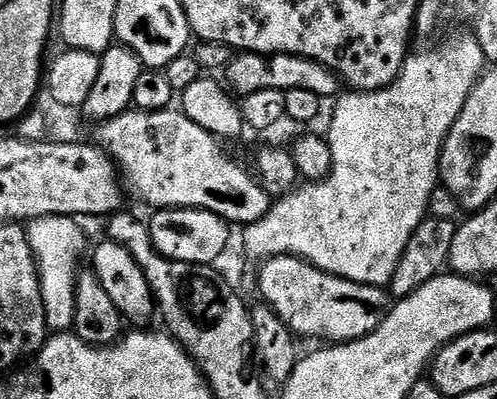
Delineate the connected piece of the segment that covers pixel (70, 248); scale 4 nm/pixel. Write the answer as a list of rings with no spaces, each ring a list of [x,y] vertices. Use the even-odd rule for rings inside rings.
[[[51,214],[50,216],[31,219],[26,226],[28,244],[32,249],[32,255],[36,258],[36,271],[40,274],[40,291],[43,293],[42,304],[50,322],[56,322],[56,320],[68,322],[73,317],[73,306],[76,299],[76,280],[78,277],[76,265],[79,264],[80,253],[84,250],[84,234],[80,231],[80,226],[76,222],[79,221],[72,216]]]

